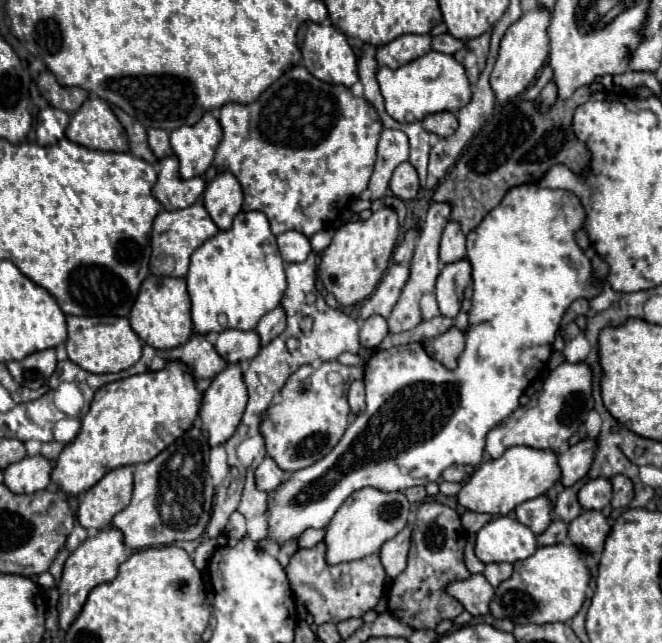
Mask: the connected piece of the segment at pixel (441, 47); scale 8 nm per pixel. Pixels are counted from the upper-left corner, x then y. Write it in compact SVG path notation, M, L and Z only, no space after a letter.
M444 33L444 35L438 35L438 37L432 37L432 49L434 51L440 51L440 53L448 53L448 55L454 55L458 49L462 49L464 43L460 39L454 39L450 33Z

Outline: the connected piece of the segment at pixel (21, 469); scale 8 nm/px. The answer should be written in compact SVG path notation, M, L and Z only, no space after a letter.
M42 455L24 457L4 469L4 485L12 493L36 493L48 487L52 465Z

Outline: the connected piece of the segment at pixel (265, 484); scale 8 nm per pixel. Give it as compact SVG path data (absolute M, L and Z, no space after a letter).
M264 457L260 467L256 469L256 485L262 491L274 491L286 479L286 471L282 471L274 459Z

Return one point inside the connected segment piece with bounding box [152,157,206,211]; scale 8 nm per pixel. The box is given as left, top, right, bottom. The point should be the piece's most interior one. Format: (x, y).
(174, 193)

